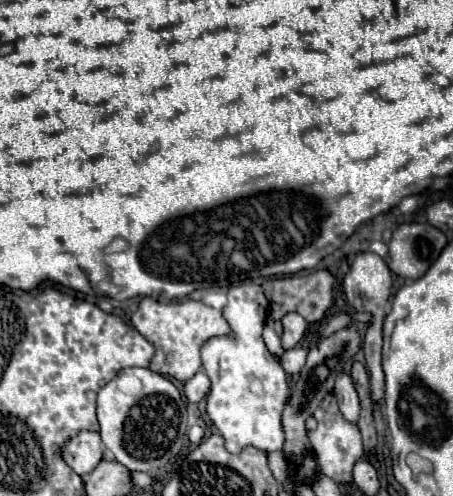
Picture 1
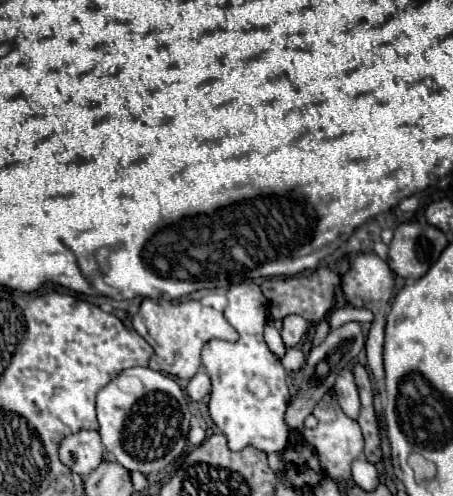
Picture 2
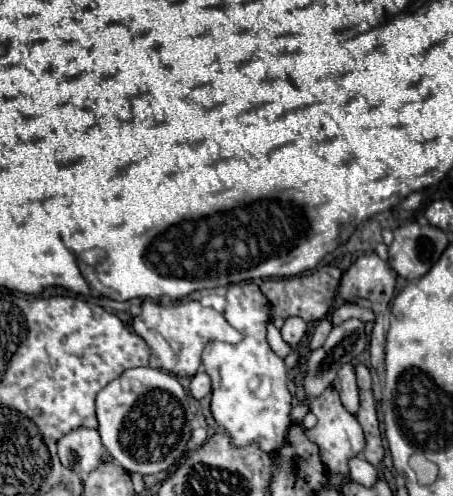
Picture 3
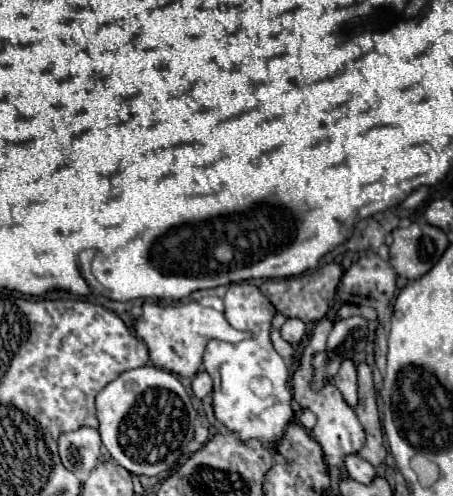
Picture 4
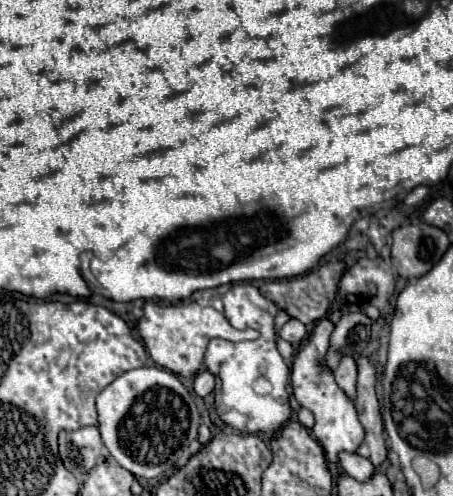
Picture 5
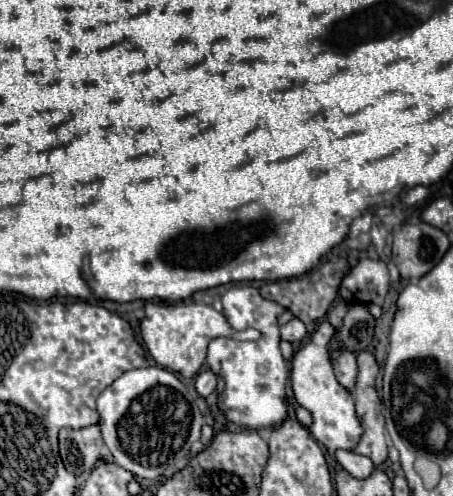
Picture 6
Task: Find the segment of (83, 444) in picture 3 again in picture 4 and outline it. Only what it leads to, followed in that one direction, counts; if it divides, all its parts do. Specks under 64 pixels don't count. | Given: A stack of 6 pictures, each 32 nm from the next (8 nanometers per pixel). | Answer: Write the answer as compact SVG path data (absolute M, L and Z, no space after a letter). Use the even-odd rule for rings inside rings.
M78 428L58 440L62 464L74 474L88 474L100 460L102 440L96 428Z

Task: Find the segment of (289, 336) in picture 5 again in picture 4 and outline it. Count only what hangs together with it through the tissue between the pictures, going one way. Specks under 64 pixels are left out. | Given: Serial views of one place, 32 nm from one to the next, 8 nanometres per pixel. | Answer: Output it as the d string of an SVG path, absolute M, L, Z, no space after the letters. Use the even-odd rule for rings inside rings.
M288 318L286 324L280 328L280 334L282 334L282 338L284 338L286 342L290 342L290 344L300 344L302 336L306 334L306 326L304 326L304 322L298 320L298 318Z

